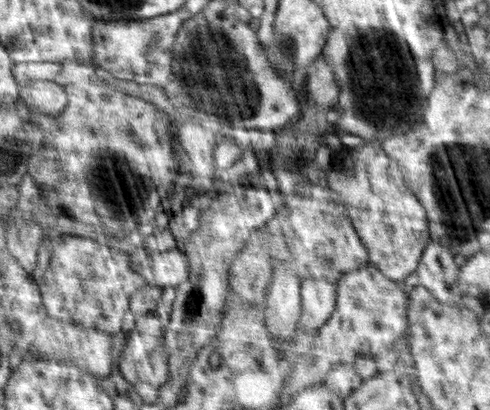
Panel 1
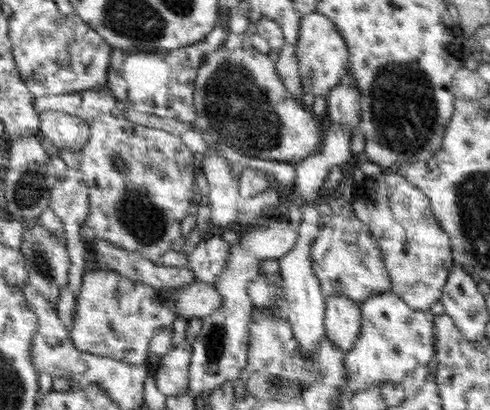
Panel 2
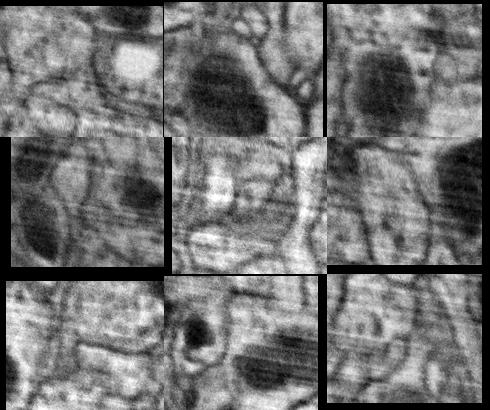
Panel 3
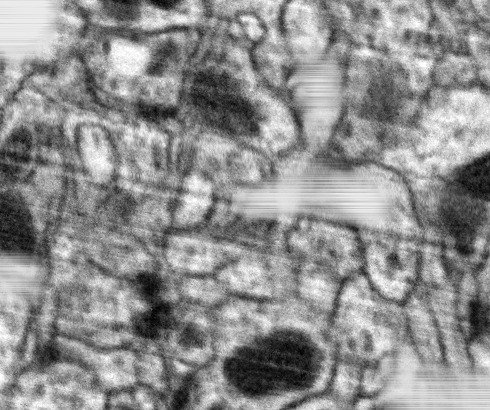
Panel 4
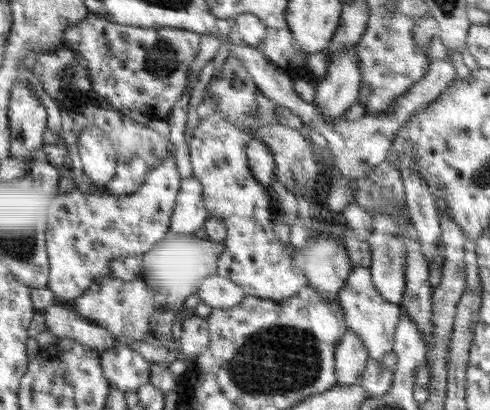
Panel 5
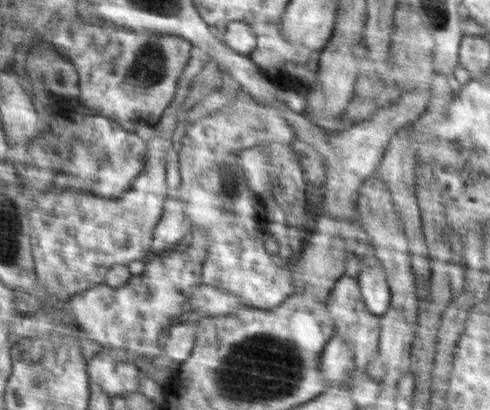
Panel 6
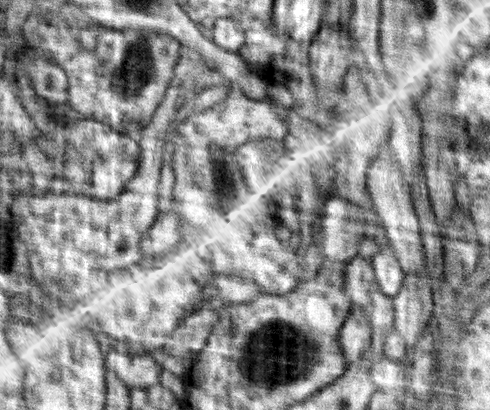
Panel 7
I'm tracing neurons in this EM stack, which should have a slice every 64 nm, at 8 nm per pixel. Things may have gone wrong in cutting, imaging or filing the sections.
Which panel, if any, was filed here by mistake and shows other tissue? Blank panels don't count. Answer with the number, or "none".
none

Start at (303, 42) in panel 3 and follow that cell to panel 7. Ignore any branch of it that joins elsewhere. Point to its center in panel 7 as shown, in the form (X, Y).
(300, 11)

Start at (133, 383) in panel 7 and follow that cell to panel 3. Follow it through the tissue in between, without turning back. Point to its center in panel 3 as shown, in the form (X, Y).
(129, 371)

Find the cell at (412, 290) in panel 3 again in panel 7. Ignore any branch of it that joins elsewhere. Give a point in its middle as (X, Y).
(361, 285)

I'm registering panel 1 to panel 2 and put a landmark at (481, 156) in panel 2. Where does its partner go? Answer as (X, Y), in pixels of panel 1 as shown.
(460, 128)

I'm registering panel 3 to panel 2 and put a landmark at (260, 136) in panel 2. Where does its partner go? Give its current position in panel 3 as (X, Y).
(244, 121)

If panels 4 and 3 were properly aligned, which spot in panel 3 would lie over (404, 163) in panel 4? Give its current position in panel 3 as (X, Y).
(408, 145)

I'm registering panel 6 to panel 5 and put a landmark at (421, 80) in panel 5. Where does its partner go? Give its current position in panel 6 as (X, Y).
(411, 92)

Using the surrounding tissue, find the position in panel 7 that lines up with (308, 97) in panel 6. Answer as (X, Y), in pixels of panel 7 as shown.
(298, 90)

